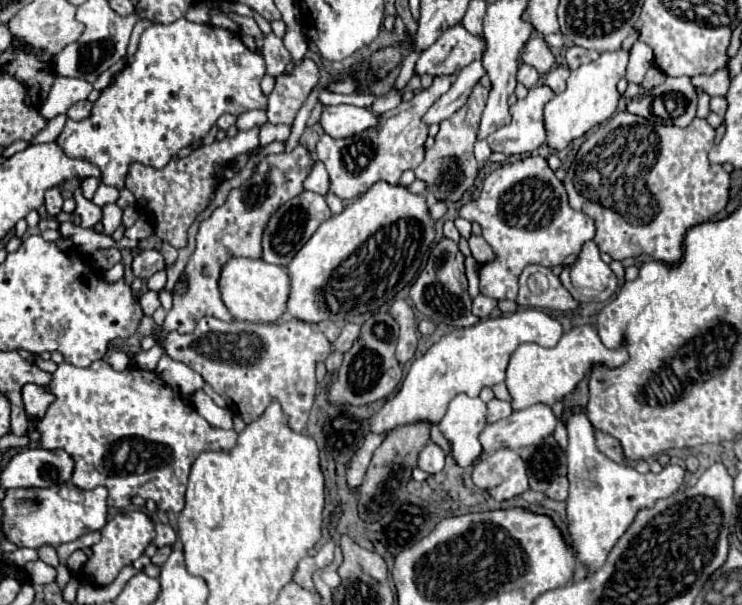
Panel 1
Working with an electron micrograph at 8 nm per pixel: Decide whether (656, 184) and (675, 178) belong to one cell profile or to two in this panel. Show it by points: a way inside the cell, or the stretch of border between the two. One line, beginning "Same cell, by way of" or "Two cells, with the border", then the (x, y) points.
Same cell, by way of (667, 182)

